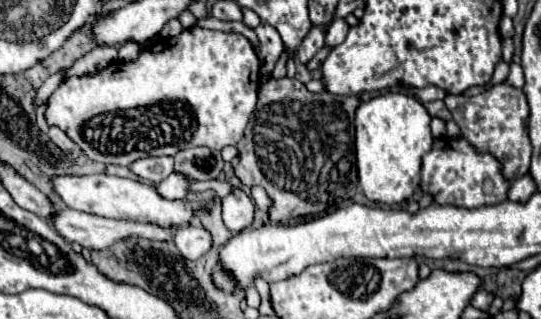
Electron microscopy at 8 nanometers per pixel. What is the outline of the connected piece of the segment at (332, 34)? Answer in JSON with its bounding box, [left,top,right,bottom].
[326,17,350,47]

